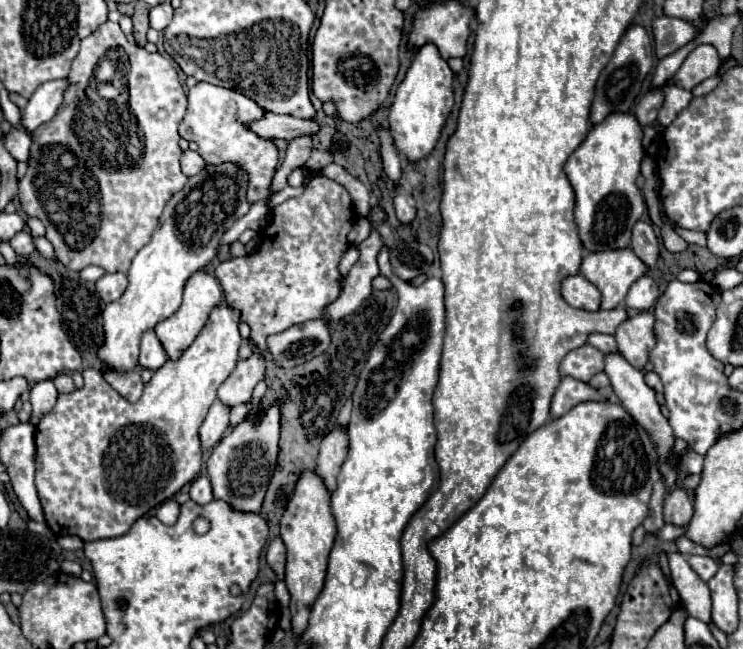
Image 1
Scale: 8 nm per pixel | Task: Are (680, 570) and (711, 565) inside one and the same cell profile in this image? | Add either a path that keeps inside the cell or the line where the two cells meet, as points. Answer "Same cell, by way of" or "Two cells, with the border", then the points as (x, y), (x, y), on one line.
Two cells, with the border (685, 556), (691, 568), (707, 582)

